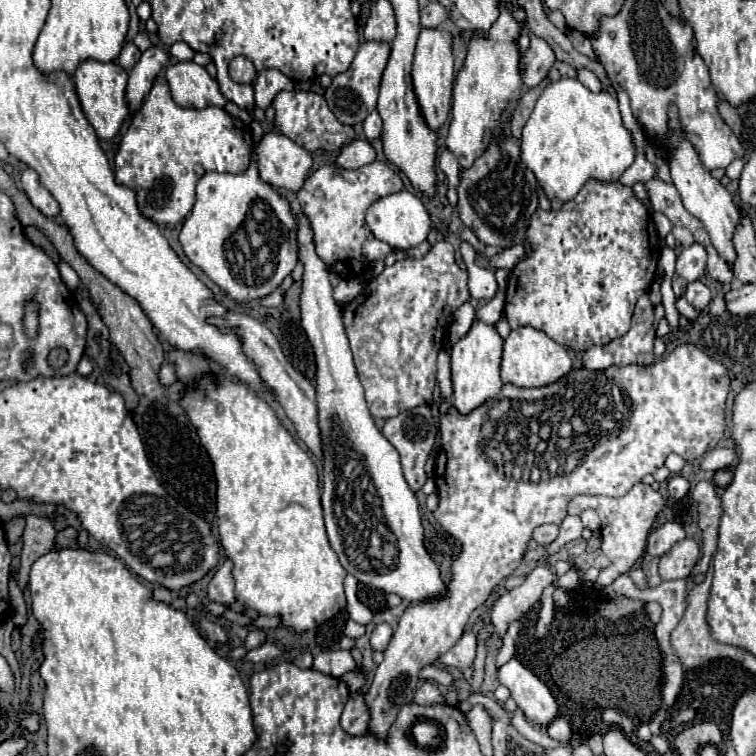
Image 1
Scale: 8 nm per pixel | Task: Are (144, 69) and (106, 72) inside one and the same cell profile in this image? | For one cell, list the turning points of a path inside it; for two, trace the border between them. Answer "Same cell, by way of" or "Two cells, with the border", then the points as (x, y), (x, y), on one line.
Two cells, with the border (129, 72), (126, 93), (127, 100), (132, 113)

